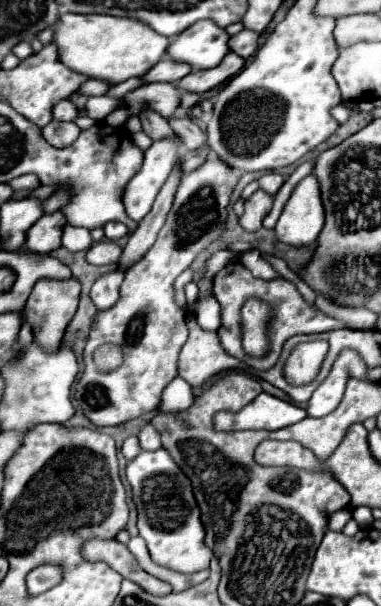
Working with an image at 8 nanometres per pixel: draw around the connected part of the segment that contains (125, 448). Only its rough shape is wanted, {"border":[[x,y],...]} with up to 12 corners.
{"border":[[136,438],[124,440],[122,454],[134,460],[140,452]]}

